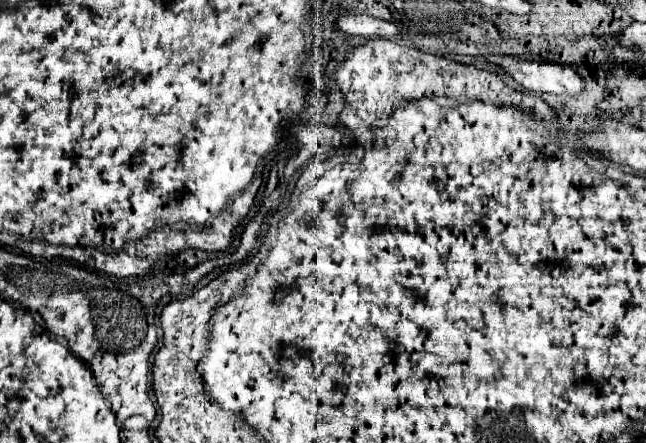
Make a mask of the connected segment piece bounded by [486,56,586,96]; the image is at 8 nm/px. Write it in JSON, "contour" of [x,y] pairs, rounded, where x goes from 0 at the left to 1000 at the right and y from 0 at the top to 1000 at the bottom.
{"contour":[[[752,126],[752,135],[780,149],[783,163],[789,163],[802,181],[802,190],[827,208],[858,208],[858,212],[895,217],[895,208],[901,208],[901,199],[907,194],[907,181],[901,181],[901,172],[889,163],[889,153],[864,153],[864,144],[833,144],[833,135],[808,135],[808,131],[789,135],[789,126]]]}

